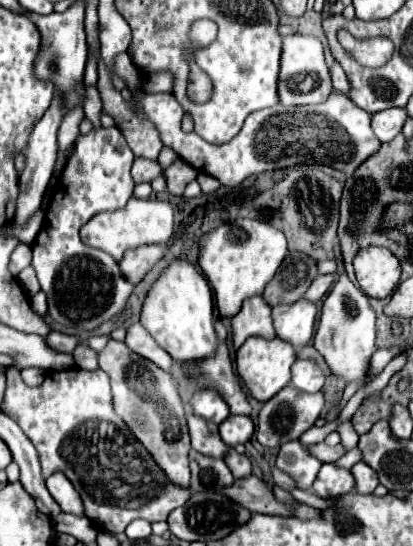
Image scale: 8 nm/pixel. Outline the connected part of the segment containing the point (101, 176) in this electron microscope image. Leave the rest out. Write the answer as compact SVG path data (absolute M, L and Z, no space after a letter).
M117 126L113 128L93 128L87 134L79 134L75 144L73 144L73 152L51 192L51 202L47 206L45 212L45 222L41 232L37 234L35 242L33 242L33 268L37 272L41 290L47 294L47 306L49 306L49 316L73 330L73 334L79 332L91 332L95 328L99 328L101 324L117 318L119 314L123 314L127 298L133 292L133 284L127 282L127 278L123 278L121 270L119 270L119 262L115 258L111 258L109 254L105 254L103 250L91 248L87 244L83 244L83 240L79 238L79 228L97 212L103 210L117 210L123 208L127 204L127 200L133 196L133 178L131 178L131 164L133 164L133 152L127 146L125 136L121 134L121 130Z

